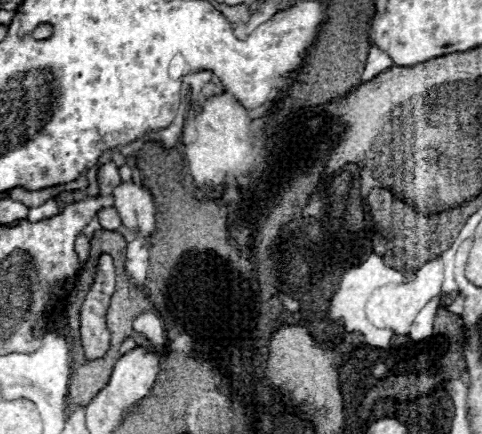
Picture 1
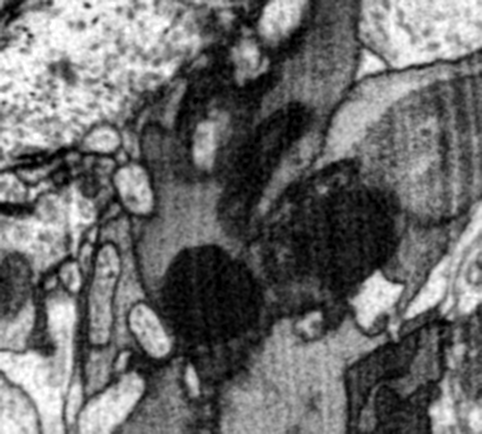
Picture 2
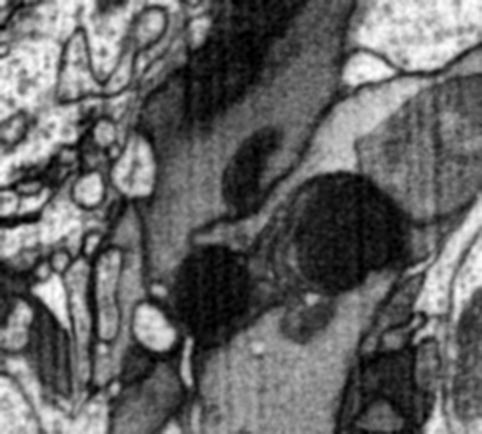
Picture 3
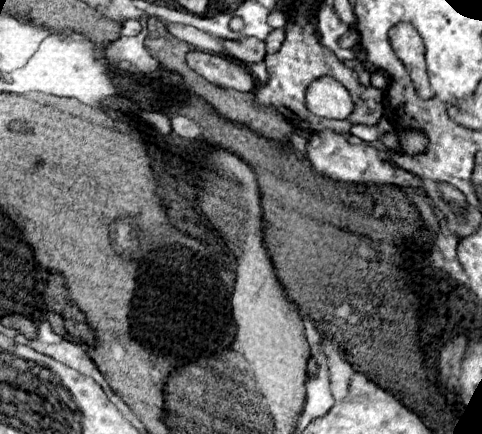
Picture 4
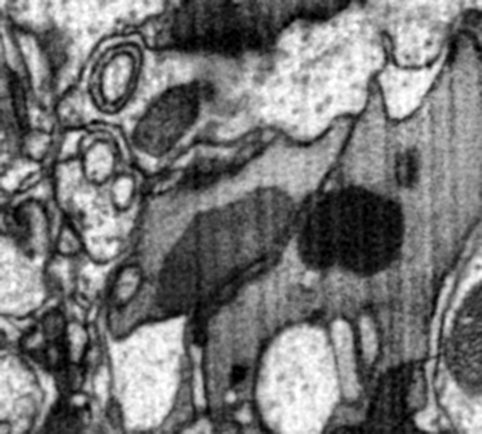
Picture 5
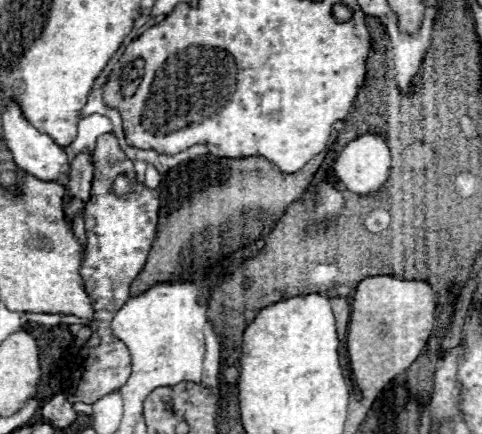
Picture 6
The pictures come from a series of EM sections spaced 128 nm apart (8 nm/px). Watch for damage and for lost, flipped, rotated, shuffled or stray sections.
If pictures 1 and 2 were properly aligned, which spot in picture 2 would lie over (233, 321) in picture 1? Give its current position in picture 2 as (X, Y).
(234, 324)

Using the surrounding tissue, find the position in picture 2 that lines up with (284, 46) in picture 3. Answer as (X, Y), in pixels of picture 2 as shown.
(284, 40)

